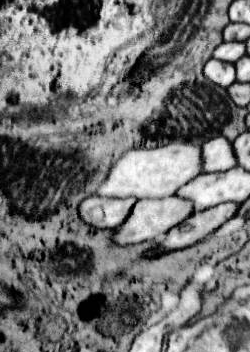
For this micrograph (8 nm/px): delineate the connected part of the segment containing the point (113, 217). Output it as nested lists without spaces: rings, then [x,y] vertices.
[[[89,196],[79,204],[79,216],[85,224],[95,226],[95,228],[117,228],[121,226],[133,204],[137,200],[135,198],[125,198],[125,200],[117,200],[117,198],[97,198],[97,196]]]

